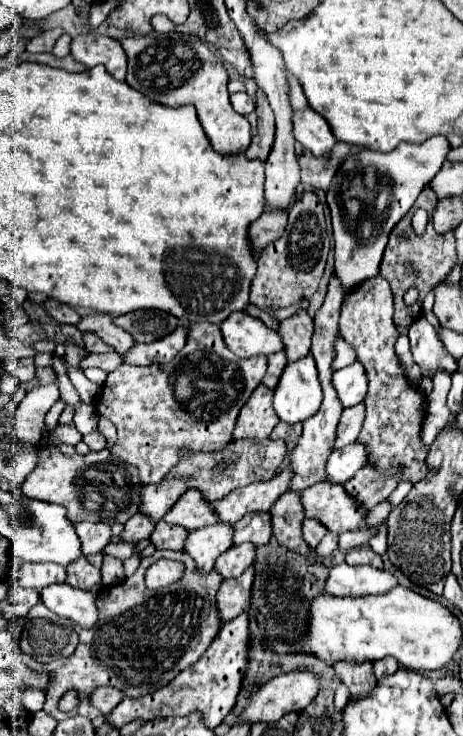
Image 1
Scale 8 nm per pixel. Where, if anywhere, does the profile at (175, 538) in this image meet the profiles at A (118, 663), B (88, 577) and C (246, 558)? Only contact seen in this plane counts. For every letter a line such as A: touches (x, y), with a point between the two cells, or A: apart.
A: touches (170, 549)
B: apart
C: apart

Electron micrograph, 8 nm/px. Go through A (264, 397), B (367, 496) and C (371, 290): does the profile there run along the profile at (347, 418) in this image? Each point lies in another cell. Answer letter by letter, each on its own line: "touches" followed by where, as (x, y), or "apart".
A: apart
B: apart
C: touches (363, 419)

